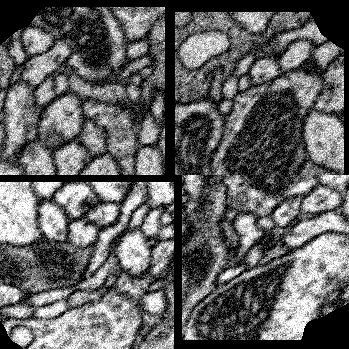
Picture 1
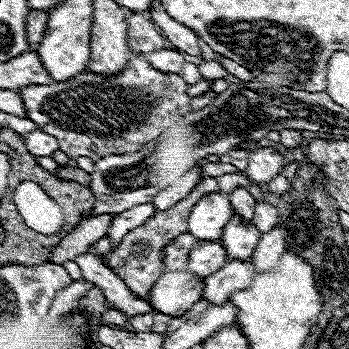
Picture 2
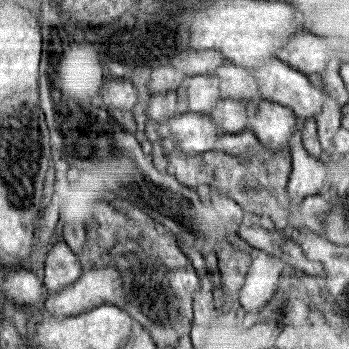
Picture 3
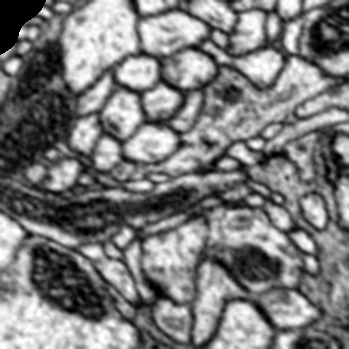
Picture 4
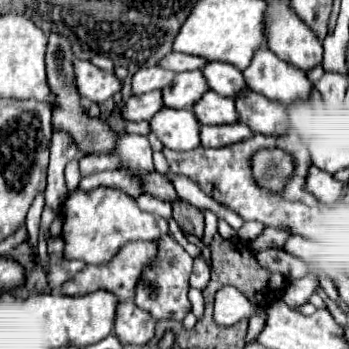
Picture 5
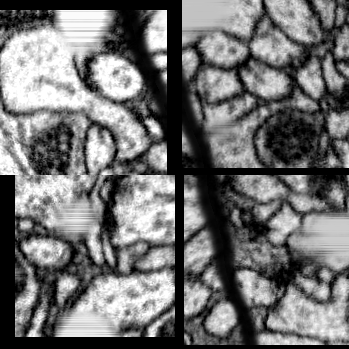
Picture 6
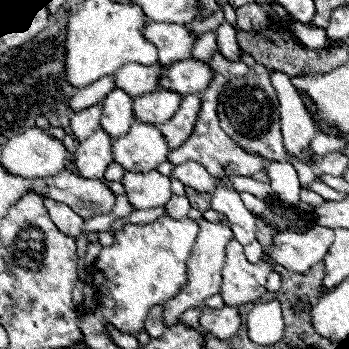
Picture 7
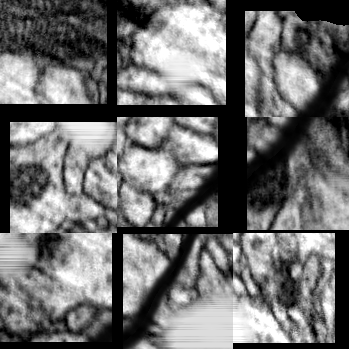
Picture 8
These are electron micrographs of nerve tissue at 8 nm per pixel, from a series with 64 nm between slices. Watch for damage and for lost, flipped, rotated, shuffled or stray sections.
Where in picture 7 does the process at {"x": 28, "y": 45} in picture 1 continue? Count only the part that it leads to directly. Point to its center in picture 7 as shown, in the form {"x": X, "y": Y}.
{"x": 342, "y": 26}

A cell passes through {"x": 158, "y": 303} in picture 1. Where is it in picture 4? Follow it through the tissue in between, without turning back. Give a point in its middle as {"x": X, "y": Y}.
{"x": 36, "y": 174}

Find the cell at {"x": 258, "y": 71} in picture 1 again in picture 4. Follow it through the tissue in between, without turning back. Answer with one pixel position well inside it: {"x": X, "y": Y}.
{"x": 282, "y": 219}

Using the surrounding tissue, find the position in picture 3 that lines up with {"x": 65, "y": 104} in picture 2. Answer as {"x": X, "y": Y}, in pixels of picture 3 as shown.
{"x": 158, "y": 311}

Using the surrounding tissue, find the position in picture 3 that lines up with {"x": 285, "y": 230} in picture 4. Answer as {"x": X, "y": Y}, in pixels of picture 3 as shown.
{"x": 196, "y": 306}

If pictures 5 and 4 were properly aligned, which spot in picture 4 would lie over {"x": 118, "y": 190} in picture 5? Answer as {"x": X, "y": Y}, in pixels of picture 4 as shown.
{"x": 158, "y": 229}

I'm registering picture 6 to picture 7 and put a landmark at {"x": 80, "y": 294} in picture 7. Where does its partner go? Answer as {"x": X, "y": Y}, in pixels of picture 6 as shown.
{"x": 88, "y": 194}

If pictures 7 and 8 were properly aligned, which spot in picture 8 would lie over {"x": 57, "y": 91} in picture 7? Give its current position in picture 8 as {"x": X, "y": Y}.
{"x": 128, "y": 55}

